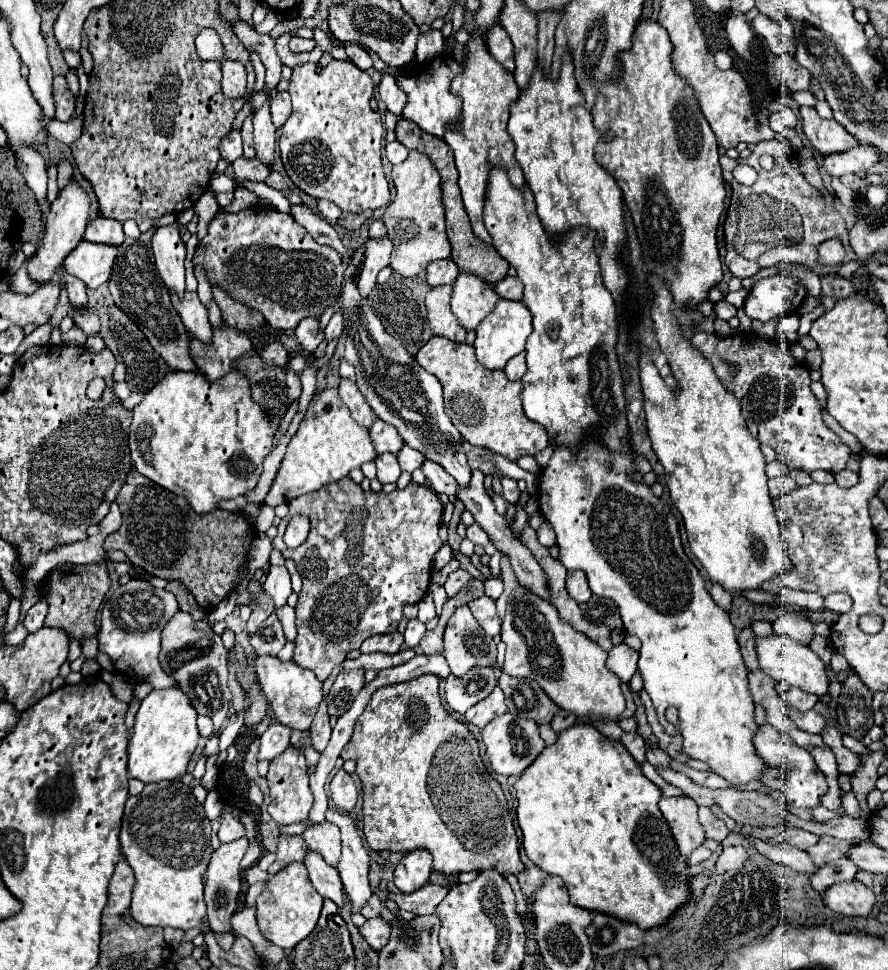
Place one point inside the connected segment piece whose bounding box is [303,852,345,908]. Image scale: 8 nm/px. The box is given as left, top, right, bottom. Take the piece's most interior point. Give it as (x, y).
(325, 879)

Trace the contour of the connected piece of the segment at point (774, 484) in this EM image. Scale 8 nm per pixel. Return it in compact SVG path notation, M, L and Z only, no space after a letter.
M787 474L769 480L769 496L771 498L779 498L779 496L783 496L787 492L793 492L795 488L797 488L797 482L793 478L789 478Z

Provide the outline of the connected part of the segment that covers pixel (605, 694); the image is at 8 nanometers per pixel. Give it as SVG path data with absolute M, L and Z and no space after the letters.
M517 588L513 592L513 600L507 604L507 614L501 628L501 640L507 644L503 672L507 672L513 678L535 680L561 710L575 714L579 720L591 718L597 722L619 722L619 718L623 716L625 696L621 692L621 680L605 668L607 652L595 646L587 636L575 632L569 624L559 620L557 610L547 600L527 592L525 588Z

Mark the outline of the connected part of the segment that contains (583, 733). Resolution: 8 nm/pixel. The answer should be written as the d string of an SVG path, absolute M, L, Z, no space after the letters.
M577 722L557 734L555 744L545 746L531 768L515 782L519 800L517 820L523 832L523 848L541 870L561 876L567 884L571 904L607 912L615 918L635 922L639 928L665 924L689 898L689 868L675 846L669 826L657 808L661 790L639 770L621 742L609 742L593 724Z

